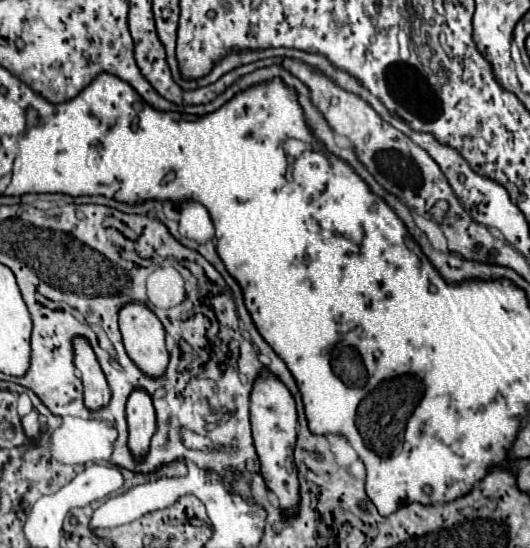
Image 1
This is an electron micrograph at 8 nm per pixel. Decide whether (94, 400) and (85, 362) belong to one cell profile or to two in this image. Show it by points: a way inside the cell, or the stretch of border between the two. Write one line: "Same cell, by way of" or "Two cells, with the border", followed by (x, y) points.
Same cell, by way of (89, 381)

